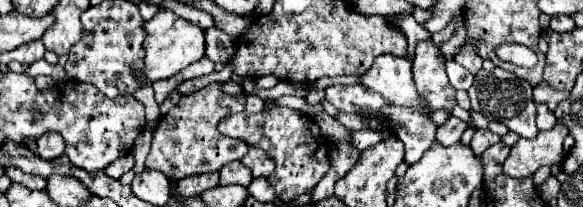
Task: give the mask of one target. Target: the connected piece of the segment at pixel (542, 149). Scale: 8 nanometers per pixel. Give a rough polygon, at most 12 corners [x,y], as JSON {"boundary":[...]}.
{"boundary":[[567,126],[517,140],[503,164],[513,178],[559,164]]}

